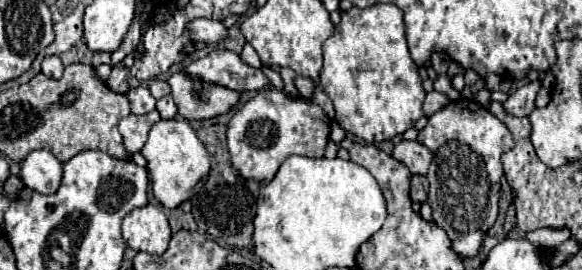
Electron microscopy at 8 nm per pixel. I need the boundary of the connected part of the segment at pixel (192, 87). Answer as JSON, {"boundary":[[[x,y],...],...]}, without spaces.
{"boundary":[[[173,73],[167,79],[171,95],[185,119],[209,119],[227,113],[239,101],[239,93],[227,87],[193,81],[185,73]]]}

